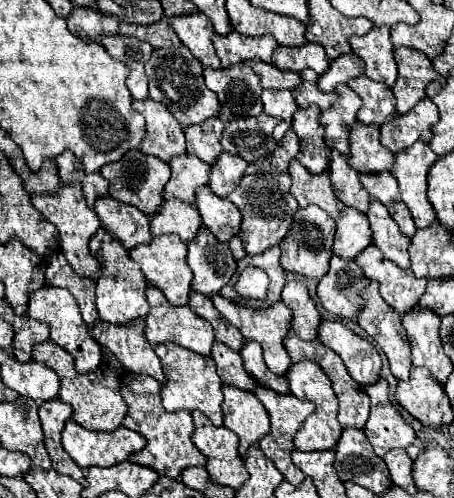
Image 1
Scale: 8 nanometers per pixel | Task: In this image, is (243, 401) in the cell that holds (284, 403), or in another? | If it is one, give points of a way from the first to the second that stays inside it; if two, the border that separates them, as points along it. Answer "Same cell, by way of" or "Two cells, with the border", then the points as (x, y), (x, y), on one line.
Two cells, with the border (254, 393), (256, 398), (266, 408), (271, 424), (268, 434), (257, 444)

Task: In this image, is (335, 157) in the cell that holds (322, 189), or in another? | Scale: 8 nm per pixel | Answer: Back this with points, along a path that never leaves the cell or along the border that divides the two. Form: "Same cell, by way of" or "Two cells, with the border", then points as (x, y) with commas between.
Two cells, with the border (327, 171), (332, 186), (334, 187), (336, 196), (338, 197), (338, 200), (344, 202), (344, 204), (346, 204), (347, 207)

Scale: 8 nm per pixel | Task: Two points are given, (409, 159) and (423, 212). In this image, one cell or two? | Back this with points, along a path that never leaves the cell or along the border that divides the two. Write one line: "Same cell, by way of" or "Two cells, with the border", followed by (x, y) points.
Same cell, by way of (410, 184)

